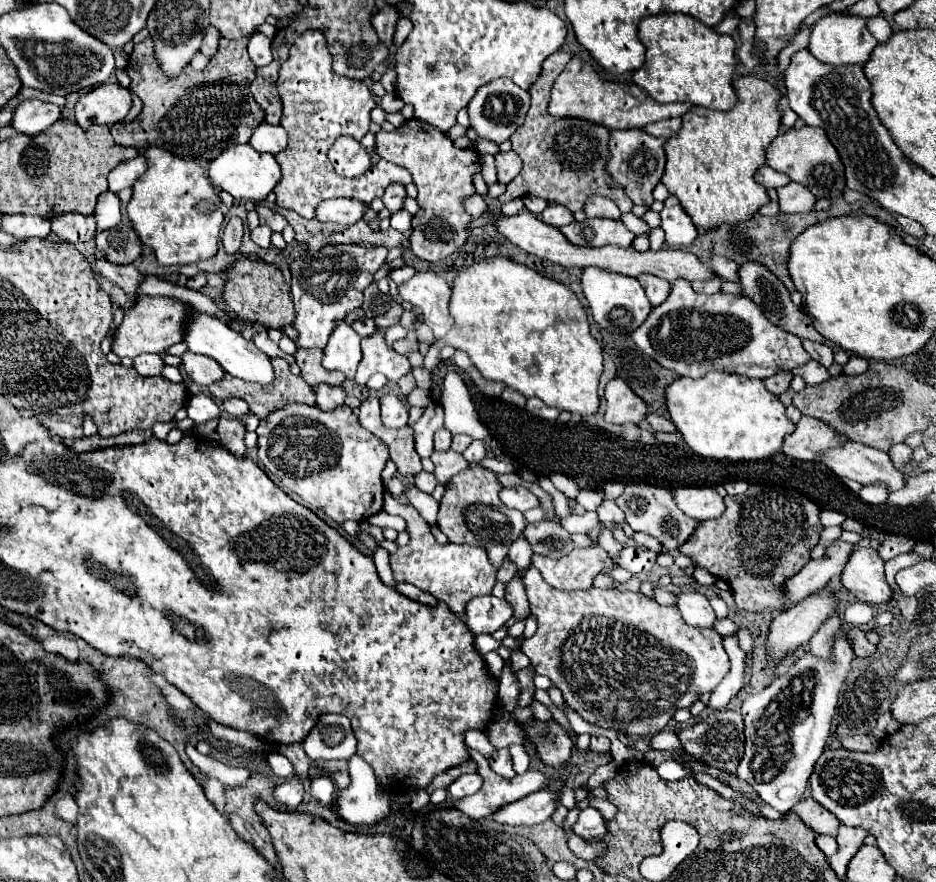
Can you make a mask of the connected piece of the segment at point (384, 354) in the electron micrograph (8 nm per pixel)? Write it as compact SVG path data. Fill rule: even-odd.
M374 332L372 336L362 338L362 360L358 364L354 382L360 386L366 385L376 372L382 372L392 382L398 382L402 376L412 372L408 358L388 346L382 332Z

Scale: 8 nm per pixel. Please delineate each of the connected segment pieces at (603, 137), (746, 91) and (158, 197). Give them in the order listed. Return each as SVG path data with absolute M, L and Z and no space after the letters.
M558 50L552 56L546 58L544 70L540 76L540 82L532 86L530 96L532 96L532 106L528 110L524 126L516 130L510 140L512 140L512 150L522 158L524 166L522 172L508 184L508 190L498 198L500 202L510 202L514 198L522 196L538 196L544 200L554 200L562 206L566 206L570 212L582 210L584 200L588 196L600 194L606 198L612 198L616 206L622 212L632 210L630 198L624 194L622 186L608 178L604 166L608 160L608 136L610 130L604 130L604 126L592 126L590 122L576 122L576 118L548 118L546 106L548 106L548 94L558 78L558 74L566 68L570 60L570 54Z
M738 76L734 82L736 104L728 112L694 106L682 116L678 134L666 140L666 172L662 182L680 200L698 228L716 228L724 222L752 218L768 202L766 188L754 180L754 172L766 164L766 148L780 134L780 90L758 76Z
M162 148L144 150L144 158L148 168L134 184L134 196L126 206L140 240L154 248L162 266L182 266L216 256L224 214L206 172L194 160L178 158Z

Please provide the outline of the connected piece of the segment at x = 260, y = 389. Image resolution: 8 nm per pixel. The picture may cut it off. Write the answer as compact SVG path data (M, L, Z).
M272 360L272 366L274 366L274 372L276 372L276 382L272 382L272 386L256 386L252 382L244 382L240 378L232 378L230 374L224 374L224 382L216 384L216 386L210 386L210 392L212 396L222 402L222 400L228 400L228 398L242 398L244 402L248 402L250 406L250 412L254 416L258 416L260 420L264 420L268 414L272 414L274 410L280 410L292 402L298 402L298 404L308 404L308 406L314 406L314 390L300 378L300 376L294 376L290 372L290 364L286 360Z

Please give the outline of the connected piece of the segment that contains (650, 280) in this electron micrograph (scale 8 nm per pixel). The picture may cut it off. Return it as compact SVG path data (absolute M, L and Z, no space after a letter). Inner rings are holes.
M640 274L638 282L642 284L642 288L644 288L644 292L646 292L646 296L648 296L652 306L662 304L668 298L670 288L672 288L670 282L664 282L662 278L656 278L652 274Z

